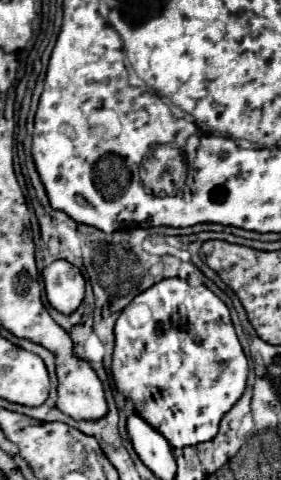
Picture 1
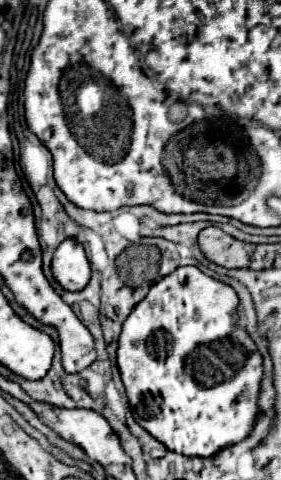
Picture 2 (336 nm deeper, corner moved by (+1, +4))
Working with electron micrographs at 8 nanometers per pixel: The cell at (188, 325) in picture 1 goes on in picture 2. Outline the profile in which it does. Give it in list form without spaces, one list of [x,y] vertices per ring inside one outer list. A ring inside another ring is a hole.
[[[180,266],[172,274],[164,276],[158,284],[150,288],[146,298],[132,310],[132,314],[126,318],[122,324],[122,332],[118,338],[118,370],[122,374],[122,382],[126,386],[128,402],[136,414],[136,422],[150,432],[158,442],[162,442],[168,450],[184,454],[184,456],[198,456],[198,458],[212,458],[220,450],[242,442],[244,438],[250,436],[256,420],[262,416],[262,408],[258,406],[258,394],[260,394],[260,382],[262,382],[262,354],[258,352],[254,340],[246,330],[242,330],[236,322],[236,306],[238,306],[238,294],[234,292],[232,286],[214,280],[200,272],[196,266]]]

